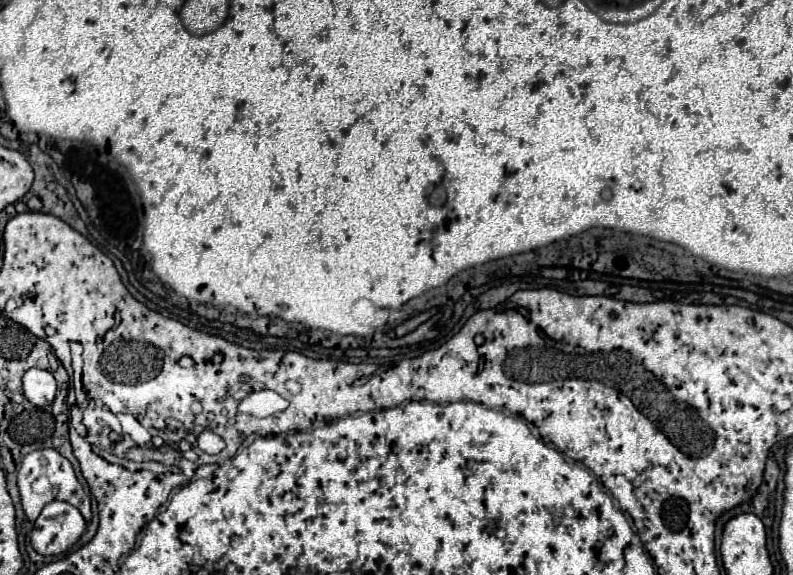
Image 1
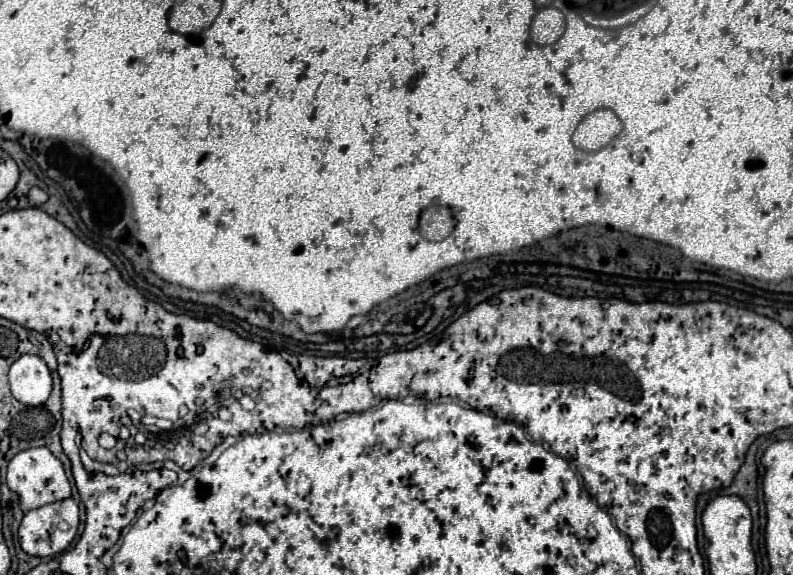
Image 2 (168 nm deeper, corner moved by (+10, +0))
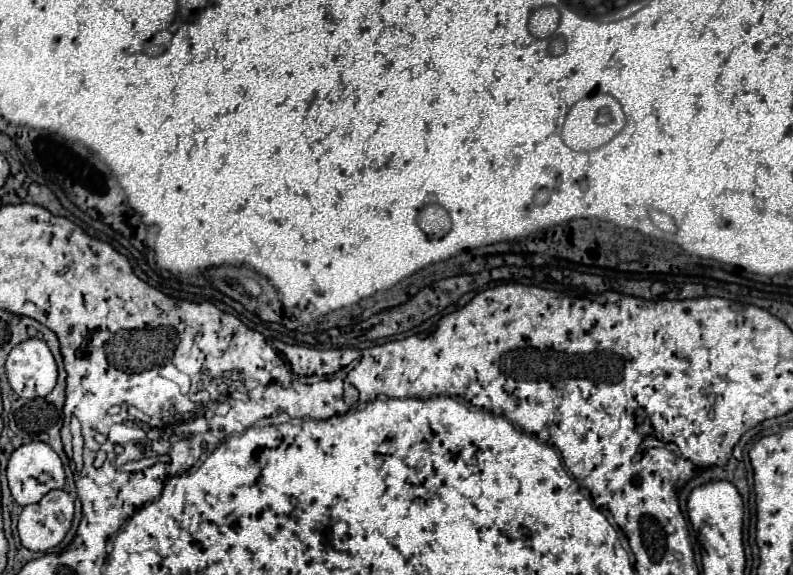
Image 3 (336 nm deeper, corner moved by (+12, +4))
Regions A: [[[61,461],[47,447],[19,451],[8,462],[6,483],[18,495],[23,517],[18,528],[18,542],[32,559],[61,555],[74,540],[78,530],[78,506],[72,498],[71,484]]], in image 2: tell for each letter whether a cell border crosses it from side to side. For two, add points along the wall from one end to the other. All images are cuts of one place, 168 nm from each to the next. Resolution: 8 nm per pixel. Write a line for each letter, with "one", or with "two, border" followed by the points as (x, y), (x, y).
A: two, border (71, 497), (45, 503), (23, 513)

